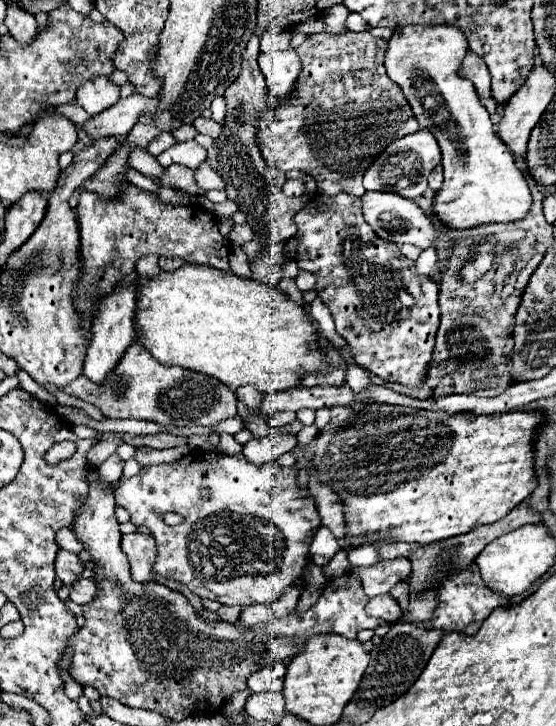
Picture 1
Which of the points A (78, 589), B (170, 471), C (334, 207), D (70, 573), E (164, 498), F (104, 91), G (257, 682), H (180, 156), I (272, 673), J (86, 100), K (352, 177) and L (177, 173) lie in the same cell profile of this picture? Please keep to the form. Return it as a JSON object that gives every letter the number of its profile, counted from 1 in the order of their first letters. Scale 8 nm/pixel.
{"A":1,"B":2,"C":3,"D":4,"E":2,"F":5,"G":6,"H":7,"I":6,"J":5,"K":8,"L":9}

